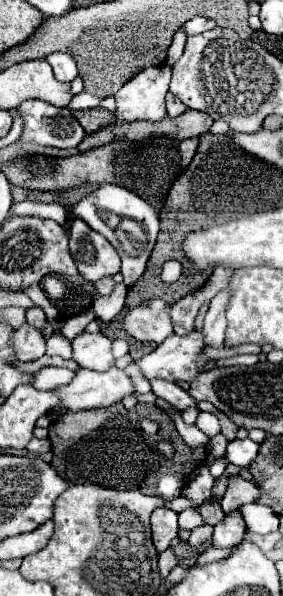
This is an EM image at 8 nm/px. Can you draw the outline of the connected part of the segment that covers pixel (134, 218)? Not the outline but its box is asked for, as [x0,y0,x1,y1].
[75,185,159,285]

